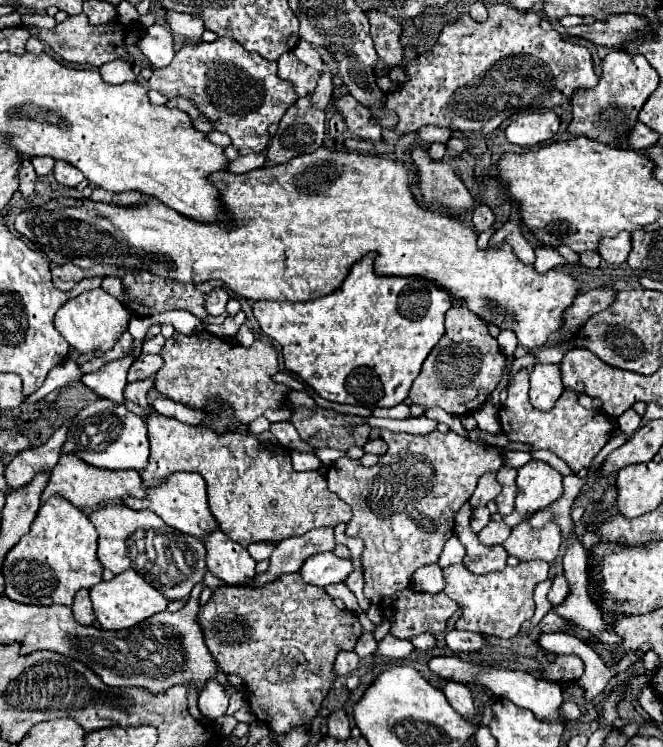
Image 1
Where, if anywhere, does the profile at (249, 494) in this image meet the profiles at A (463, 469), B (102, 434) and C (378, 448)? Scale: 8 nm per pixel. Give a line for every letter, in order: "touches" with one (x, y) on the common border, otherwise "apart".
A: touches (339, 497)
B: touches (149, 443)
C: apart

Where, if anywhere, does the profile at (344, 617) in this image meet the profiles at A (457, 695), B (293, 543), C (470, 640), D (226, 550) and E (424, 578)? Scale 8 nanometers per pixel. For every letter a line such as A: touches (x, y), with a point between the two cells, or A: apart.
A: apart
B: touches (275, 579)
C: apart
D: touches (237, 585)
E: apart

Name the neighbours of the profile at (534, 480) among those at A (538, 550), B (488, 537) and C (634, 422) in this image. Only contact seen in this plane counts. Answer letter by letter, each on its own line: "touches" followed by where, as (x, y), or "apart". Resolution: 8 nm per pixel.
A: touches (520, 522)
B: touches (507, 523)
C: apart

